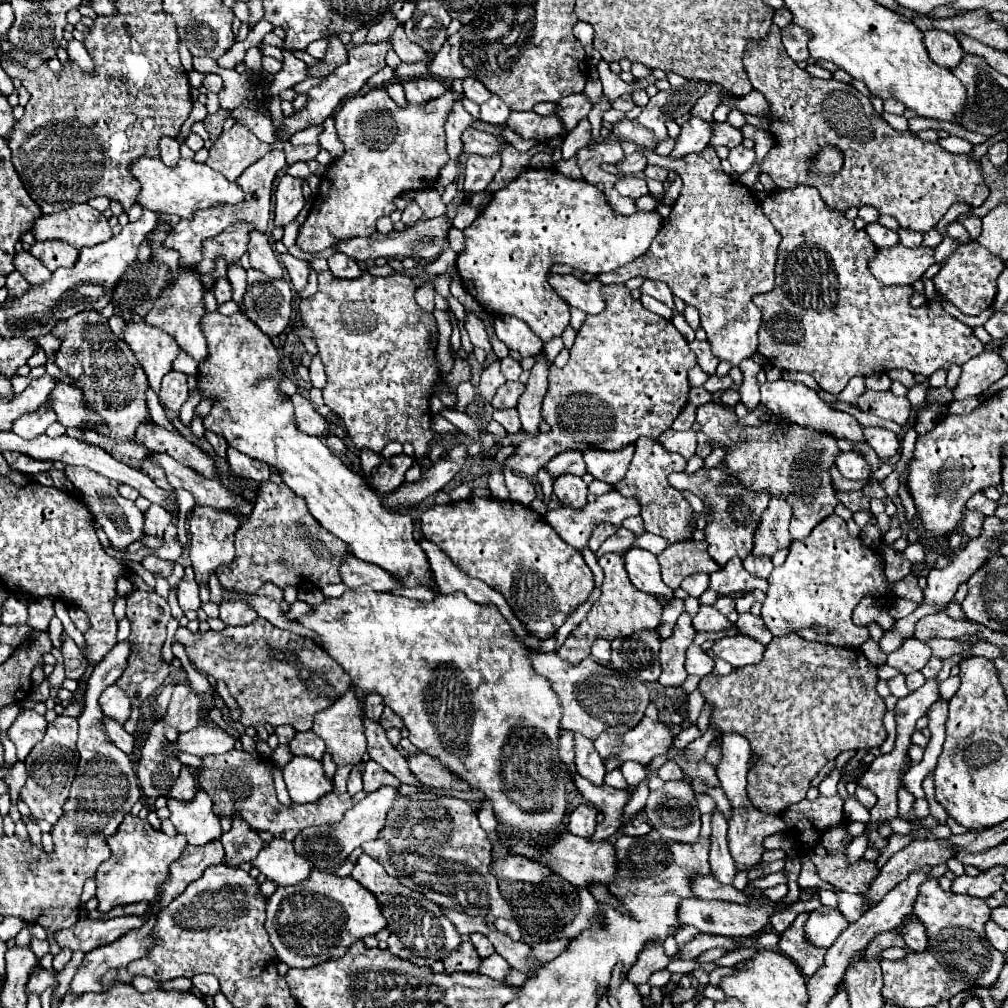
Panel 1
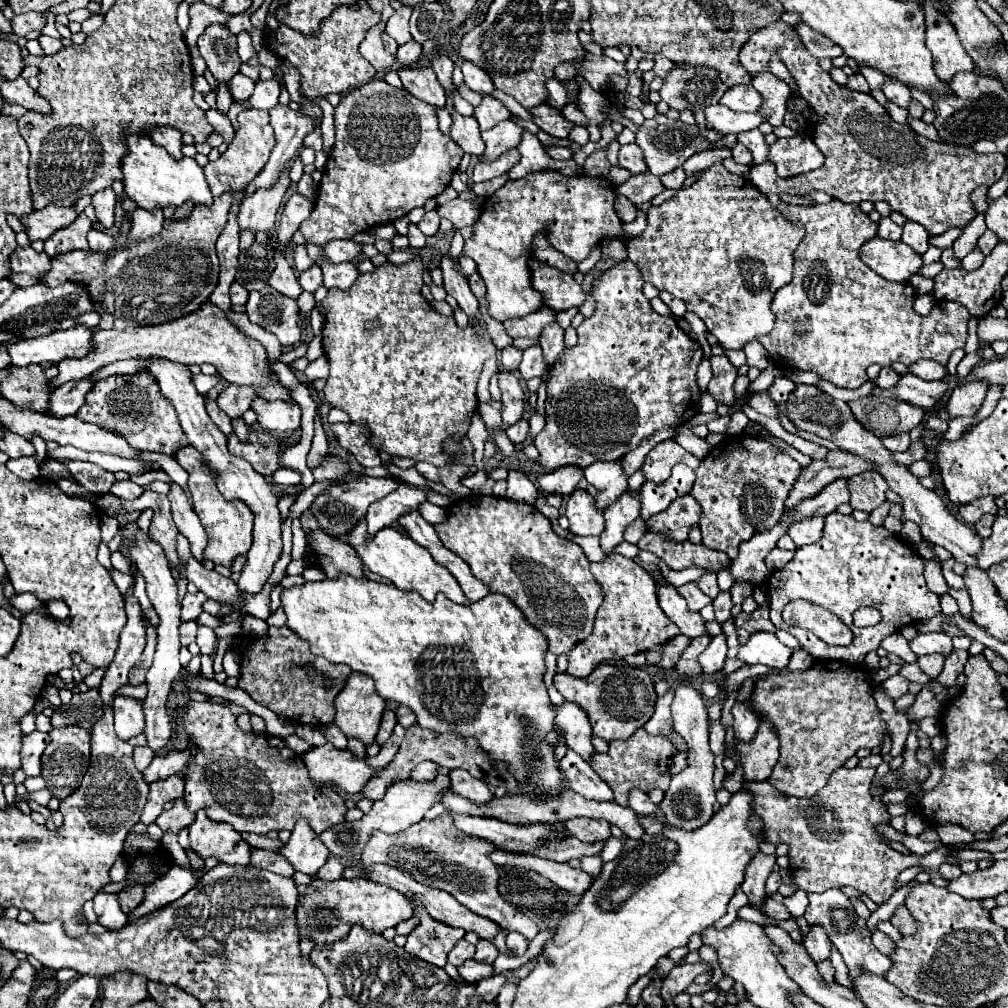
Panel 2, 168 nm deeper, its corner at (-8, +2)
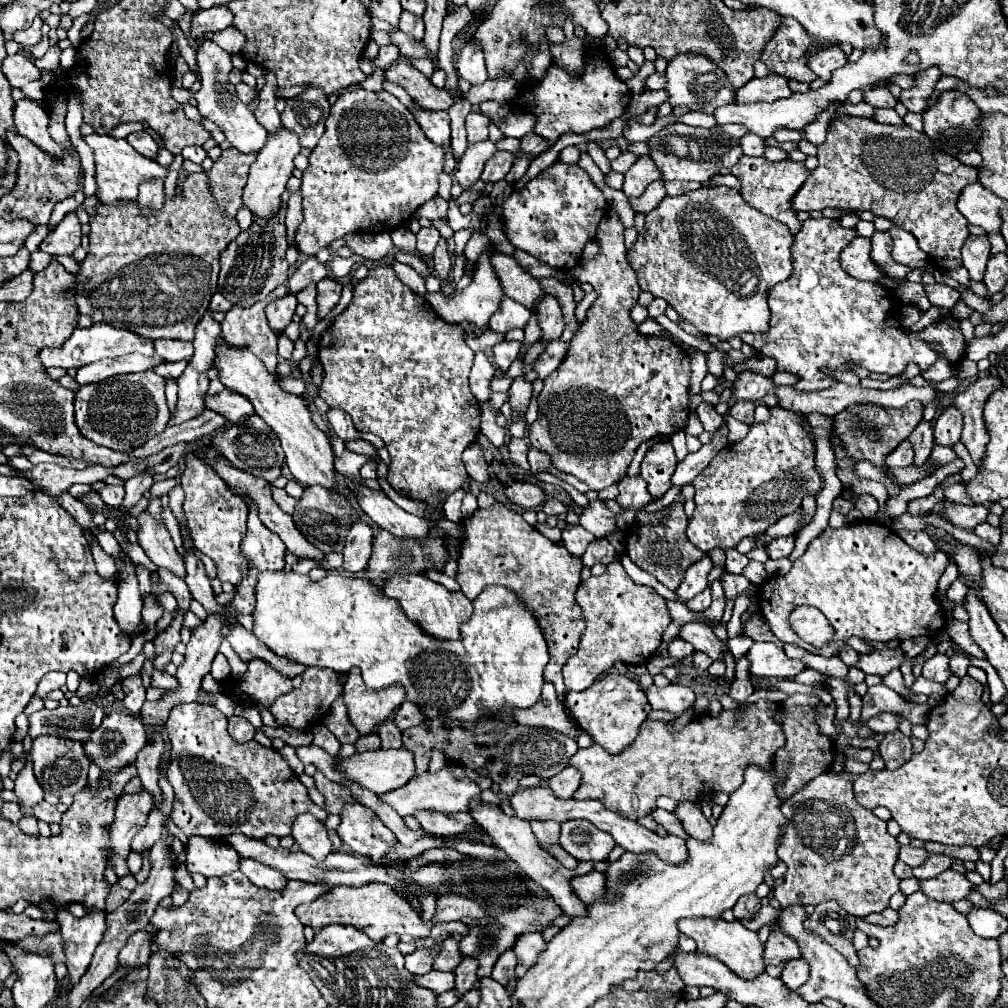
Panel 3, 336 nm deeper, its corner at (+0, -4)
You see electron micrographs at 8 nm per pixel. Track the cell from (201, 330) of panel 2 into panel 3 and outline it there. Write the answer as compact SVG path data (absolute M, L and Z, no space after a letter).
M223 339L217 343L217 359L215 367L219 367L219 379L221 383L245 395L255 413L265 419L265 423L277 433L283 451L285 451L285 461L291 471L291 475L301 483L301 485L321 485L327 491L335 491L337 479L335 479L335 455L331 449L331 443L323 431L319 431L313 421L311 421L311 411L305 407L305 401L293 393L283 391L275 383L275 375L271 375L263 361L257 359L249 349L237 349L229 347Z

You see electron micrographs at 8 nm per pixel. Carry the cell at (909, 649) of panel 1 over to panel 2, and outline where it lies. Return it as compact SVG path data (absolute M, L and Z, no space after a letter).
M937 653L937 655L925 655L925 657L919 657L919 659L917 659L921 671L927 673L929 677L933 677L933 679L941 673L943 661L945 661L945 659L943 659L939 653Z

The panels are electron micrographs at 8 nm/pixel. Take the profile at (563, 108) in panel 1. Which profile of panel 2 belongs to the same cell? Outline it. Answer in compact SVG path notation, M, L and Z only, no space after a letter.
M539 105L531 109L533 113L533 123L537 123L543 131L547 131L549 135L555 137L567 137L569 131L575 127L573 121L567 121L561 113L561 109L555 109L551 105Z

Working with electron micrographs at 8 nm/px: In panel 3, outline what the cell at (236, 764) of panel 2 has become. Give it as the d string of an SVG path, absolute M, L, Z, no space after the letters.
M199 703L179 705L171 711L165 723L171 741L171 763L167 769L167 781L175 789L175 803L171 811L171 821L187 835L231 835L243 833L249 839L265 839L267 835L285 837L291 835L291 825L297 815L311 813L317 819L325 819L327 813L317 807L309 795L307 787L297 779L285 759L275 751L259 745L257 741L235 743L227 733L227 717L217 707L205 707Z

